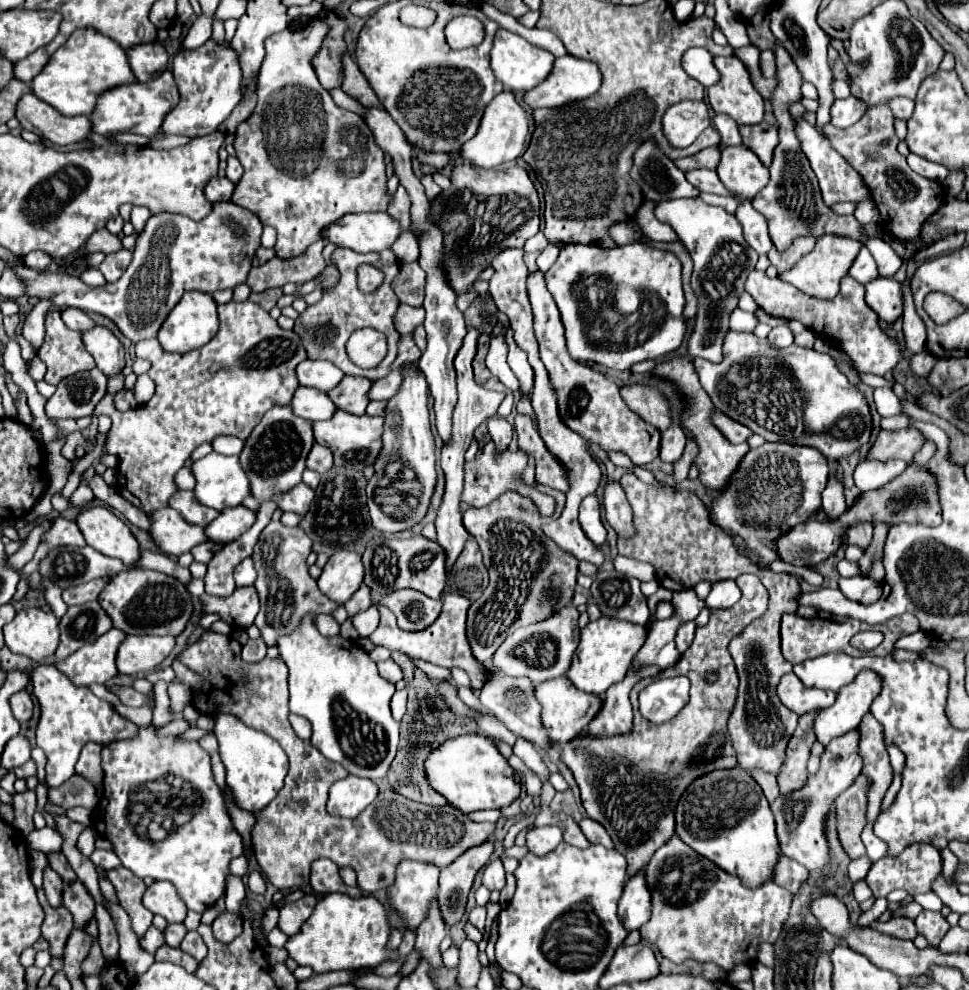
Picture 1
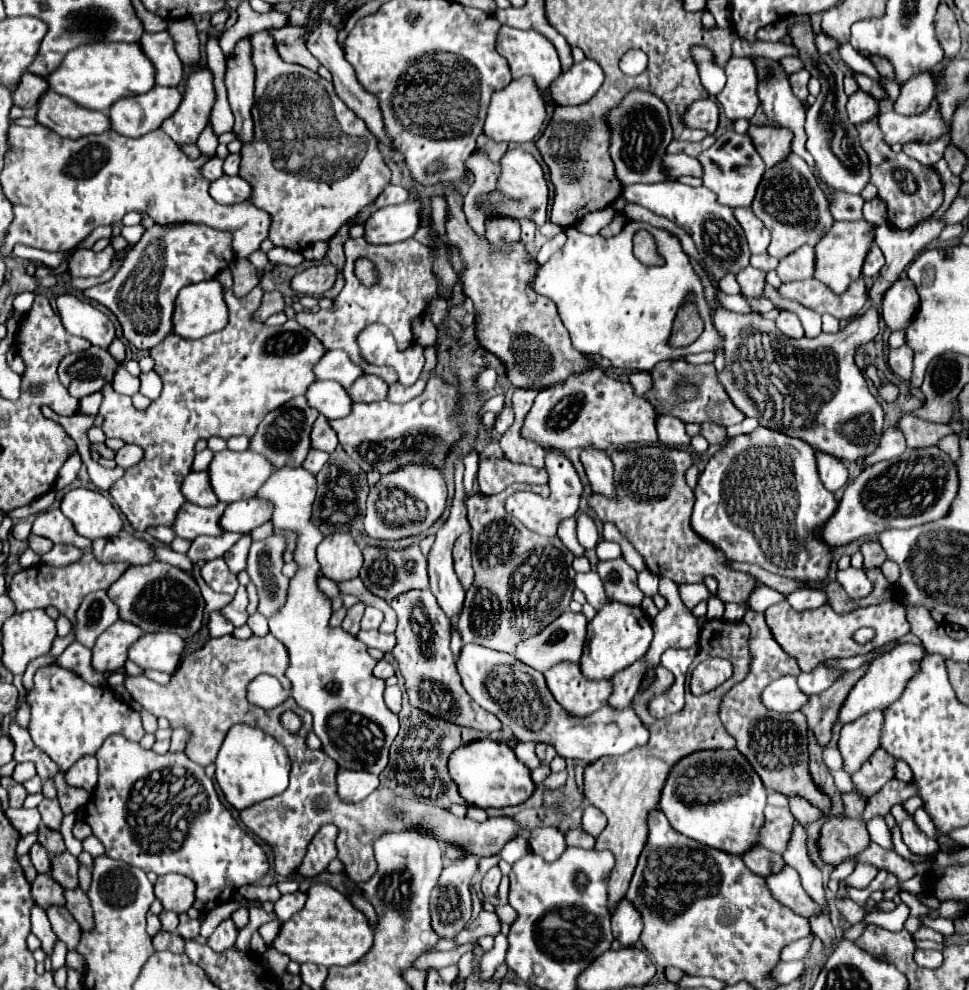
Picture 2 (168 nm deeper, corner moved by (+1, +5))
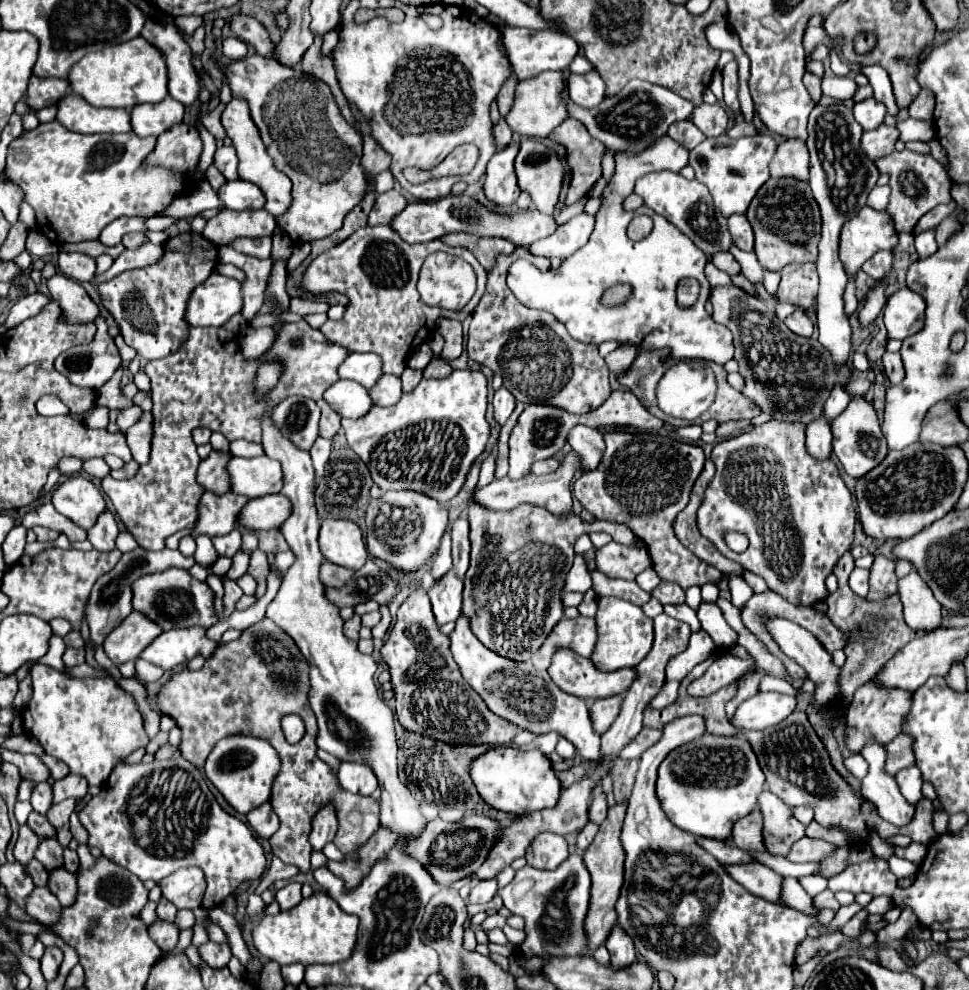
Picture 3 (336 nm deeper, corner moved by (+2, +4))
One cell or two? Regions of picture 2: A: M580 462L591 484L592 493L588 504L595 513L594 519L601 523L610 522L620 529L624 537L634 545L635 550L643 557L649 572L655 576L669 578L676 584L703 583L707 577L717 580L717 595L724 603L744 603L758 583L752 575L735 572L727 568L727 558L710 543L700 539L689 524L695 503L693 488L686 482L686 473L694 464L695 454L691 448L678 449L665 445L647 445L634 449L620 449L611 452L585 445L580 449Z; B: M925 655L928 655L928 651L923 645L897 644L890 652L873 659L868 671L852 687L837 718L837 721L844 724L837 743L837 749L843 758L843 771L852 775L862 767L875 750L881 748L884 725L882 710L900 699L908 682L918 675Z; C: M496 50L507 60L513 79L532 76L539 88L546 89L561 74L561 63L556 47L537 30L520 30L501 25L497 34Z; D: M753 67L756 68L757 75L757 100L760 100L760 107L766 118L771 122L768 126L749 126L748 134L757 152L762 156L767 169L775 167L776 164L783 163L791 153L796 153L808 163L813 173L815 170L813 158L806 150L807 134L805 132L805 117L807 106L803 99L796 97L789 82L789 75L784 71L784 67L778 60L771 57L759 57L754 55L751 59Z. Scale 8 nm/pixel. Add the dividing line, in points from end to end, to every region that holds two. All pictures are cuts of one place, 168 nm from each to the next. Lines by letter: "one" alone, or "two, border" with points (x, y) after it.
A: two, border (610, 452), (614, 495), (607, 496), (595, 490), (592, 491)
B: two, border (881, 710), (879, 708), (872, 709), (848, 723), (843, 723)
C: one
D: two, border (771, 124), (786, 127), (792, 133), (791, 150), (793, 152)

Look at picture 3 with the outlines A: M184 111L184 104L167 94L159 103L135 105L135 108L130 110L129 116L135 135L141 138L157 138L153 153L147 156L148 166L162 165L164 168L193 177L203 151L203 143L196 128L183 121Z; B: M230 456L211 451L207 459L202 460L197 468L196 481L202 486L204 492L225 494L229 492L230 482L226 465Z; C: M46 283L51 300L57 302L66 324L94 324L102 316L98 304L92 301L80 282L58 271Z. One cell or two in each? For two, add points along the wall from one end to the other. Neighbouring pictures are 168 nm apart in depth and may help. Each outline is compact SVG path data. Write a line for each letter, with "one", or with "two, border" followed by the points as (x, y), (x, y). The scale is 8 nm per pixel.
A: two, border (182, 120), (172, 124), (157, 138)
B: one
C: one

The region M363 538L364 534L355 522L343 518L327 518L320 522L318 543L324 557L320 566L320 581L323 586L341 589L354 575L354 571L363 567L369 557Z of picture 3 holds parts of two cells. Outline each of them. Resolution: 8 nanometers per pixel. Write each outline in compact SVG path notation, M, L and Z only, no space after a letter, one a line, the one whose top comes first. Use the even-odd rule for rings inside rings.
M327 518L320 522L318 543L324 560L344 569L357 571L369 557L364 534L355 522Z
M323 560L323 564L320 566L321 583L323 583L323 586L332 589L341 589L353 575L354 571L352 569L344 569L327 560Z

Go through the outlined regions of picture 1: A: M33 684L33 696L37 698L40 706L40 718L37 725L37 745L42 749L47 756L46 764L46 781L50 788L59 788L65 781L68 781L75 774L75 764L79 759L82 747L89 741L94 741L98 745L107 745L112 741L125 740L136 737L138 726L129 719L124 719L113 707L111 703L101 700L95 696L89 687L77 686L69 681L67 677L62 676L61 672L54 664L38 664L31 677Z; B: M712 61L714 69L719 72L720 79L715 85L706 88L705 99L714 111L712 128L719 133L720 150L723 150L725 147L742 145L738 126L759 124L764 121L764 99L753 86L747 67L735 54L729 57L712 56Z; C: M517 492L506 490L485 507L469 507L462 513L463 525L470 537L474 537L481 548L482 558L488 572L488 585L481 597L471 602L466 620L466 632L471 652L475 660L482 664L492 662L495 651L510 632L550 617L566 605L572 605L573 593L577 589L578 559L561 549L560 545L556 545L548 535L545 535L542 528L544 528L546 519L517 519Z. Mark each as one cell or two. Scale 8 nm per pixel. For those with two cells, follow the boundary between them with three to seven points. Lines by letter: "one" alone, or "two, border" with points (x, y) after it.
A: one
B: two, border (714, 113), (722, 112), (727, 114), (738, 125)
C: one

